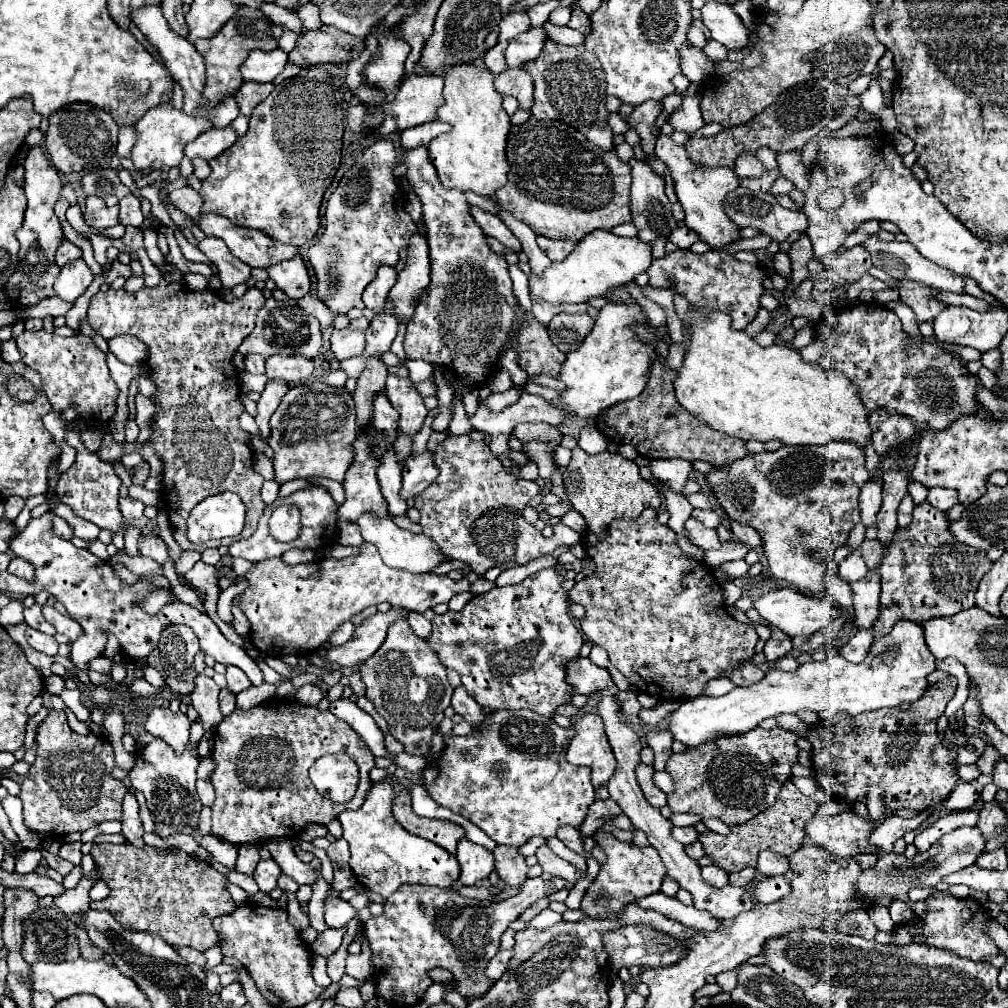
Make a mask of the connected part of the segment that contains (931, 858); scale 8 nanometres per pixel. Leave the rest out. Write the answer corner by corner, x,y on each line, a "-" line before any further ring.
960,827
944,837
940,837
926,853
916,855
914,859
904,859
902,855
894,855
894,853
886,853
882,855
882,859
878,859
878,863
872,869
866,869
860,877
858,877
858,891
866,897
866,903
874,903
874,899
882,893
888,893
896,899
904,897
908,899
908,891
912,887
934,887
936,883
942,881
944,875
956,873
960,869
970,867
976,857
982,853
986,845
986,837
980,833
978,827

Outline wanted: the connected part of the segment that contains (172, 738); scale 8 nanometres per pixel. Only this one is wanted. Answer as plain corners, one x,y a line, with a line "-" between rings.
156,707
152,715
148,715
144,727
154,737
166,741
174,749
174,753
184,753
190,735
190,719
184,713

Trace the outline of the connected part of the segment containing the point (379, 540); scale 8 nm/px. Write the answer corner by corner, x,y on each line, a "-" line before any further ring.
366,513
358,519
358,525
360,525
364,541
376,545
376,549
380,551
380,555
382,555
382,559
388,567
404,569
404,571
410,571
410,573
430,573
440,563
448,561
446,555
438,549
438,545
434,545
434,541
430,541
430,537
414,535
406,529
400,529
398,525
394,525
394,521
390,517
378,519
372,513

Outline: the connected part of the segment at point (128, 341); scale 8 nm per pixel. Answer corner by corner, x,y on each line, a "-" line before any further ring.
118,335
108,339
108,349
126,365
144,365
146,361
146,345
134,335

